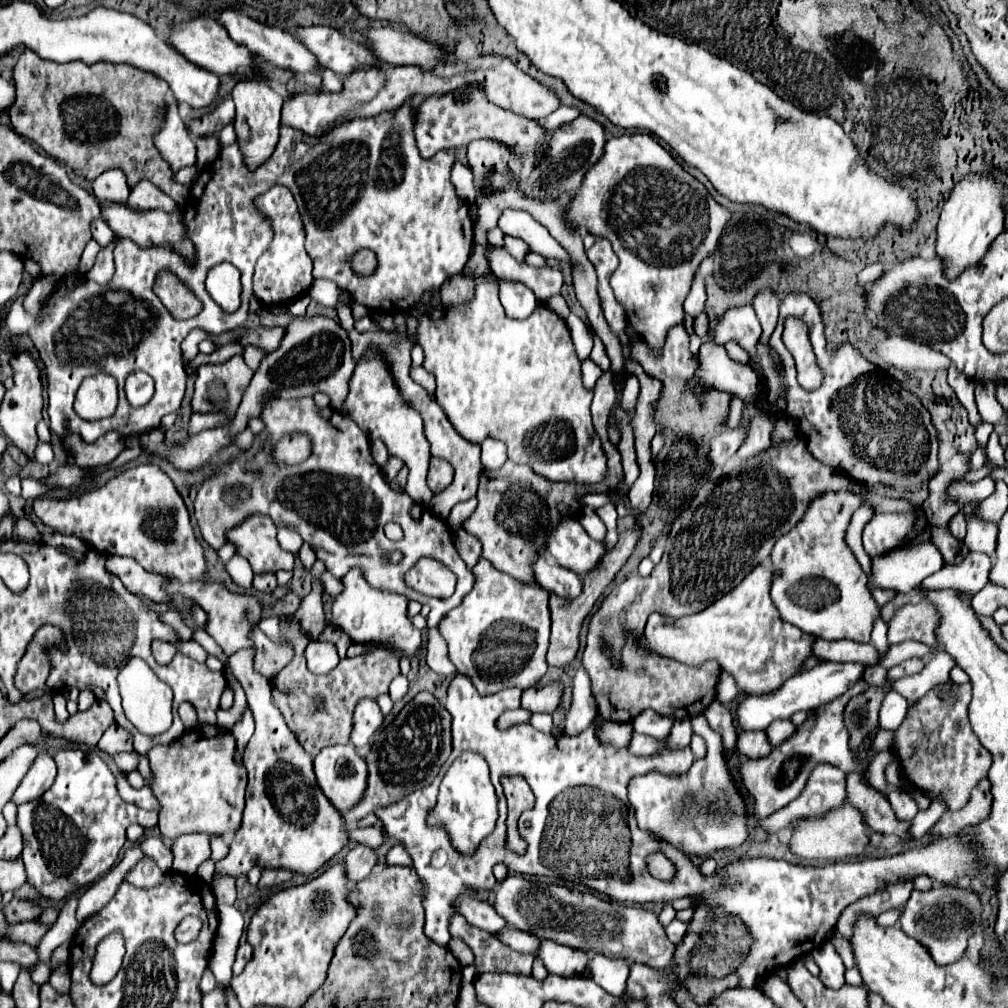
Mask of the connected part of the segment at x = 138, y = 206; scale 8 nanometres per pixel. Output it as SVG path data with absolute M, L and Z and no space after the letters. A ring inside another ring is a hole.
M148 180L138 182L138 186L134 188L134 192L130 194L128 200L130 200L128 202L130 208L134 208L134 210L164 210L164 212L172 214L178 208L170 196L166 196L160 188L156 188Z

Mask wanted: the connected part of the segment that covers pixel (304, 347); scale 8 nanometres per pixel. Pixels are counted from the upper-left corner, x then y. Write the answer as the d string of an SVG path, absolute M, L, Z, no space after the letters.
M328 316L314 318L294 318L288 328L280 348L260 362L260 368L254 372L252 386L258 384L260 394L254 390L254 398L260 396L262 404L268 398L300 398L314 396L316 392L324 392L332 400L332 408L340 408L342 400L348 394L348 378L354 370L354 358L350 352L350 340L346 330Z

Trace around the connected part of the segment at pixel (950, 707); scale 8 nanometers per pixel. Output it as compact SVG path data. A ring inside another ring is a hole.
M950 682L950 686L952 694L948 700L942 698L942 694L938 692L940 684L936 684L918 700L914 708L908 710L906 720L896 730L892 748L902 762L908 782L930 792L932 798L946 796L948 810L960 810L966 806L972 788L988 776L988 770L992 766L992 754L984 750L968 722L971 684Z

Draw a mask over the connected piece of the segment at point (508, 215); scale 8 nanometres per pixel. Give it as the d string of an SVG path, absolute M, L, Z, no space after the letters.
M504 210L498 220L498 228L506 236L524 240L532 252L539 253L547 259L565 260L574 270L574 262L566 250L549 234L547 228L538 224L528 212Z

